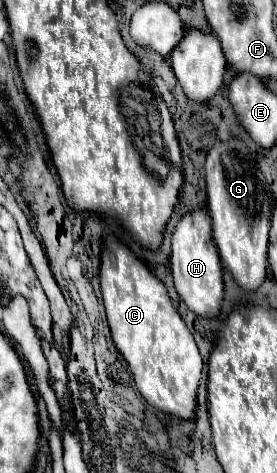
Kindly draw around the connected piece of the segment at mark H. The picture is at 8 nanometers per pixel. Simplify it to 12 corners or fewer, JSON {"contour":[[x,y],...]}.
{"contour":[[206,208],[172,232],[176,292],[200,316],[216,316],[222,264]]}

